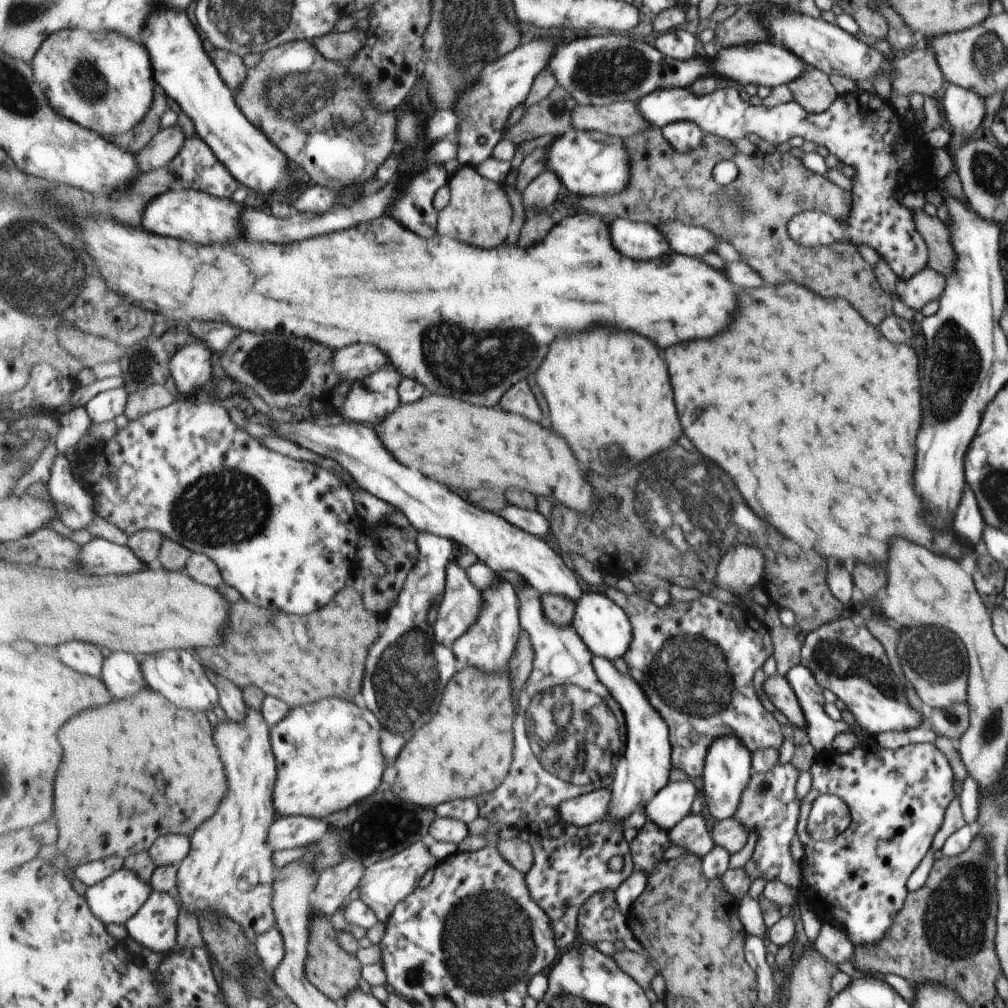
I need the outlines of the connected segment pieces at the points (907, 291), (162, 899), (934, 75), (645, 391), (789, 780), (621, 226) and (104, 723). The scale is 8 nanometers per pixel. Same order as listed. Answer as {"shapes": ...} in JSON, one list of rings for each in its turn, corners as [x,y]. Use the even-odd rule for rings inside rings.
{"shapes":[[[[927,266],[913,279],[902,282],[899,290],[900,301],[906,306],[920,311],[928,302],[940,299],[944,288],[946,288],[944,278],[942,274]]],[[[155,891],[146,906],[128,922],[129,934],[144,948],[172,953],[178,946],[181,906],[172,894]]],[[[922,43],[918,50],[892,60],[892,66],[892,94],[887,97],[888,100],[912,93],[933,97],[944,86],[945,78],[941,75],[936,54]]],[[[596,328],[582,336],[562,336],[562,340],[554,344],[554,352],[550,352],[546,358],[546,364],[542,364],[538,382],[545,398],[548,398],[555,432],[562,432],[562,436],[574,444],[584,468],[596,474],[628,474],[638,464],[650,460],[656,452],[676,444],[676,440],[682,436],[664,358],[652,340],[636,332],[612,332],[608,328]]],[[[779,762],[770,768],[768,772],[754,774],[750,780],[749,787],[746,788],[742,796],[741,806],[734,812],[732,818],[740,820],[748,834],[756,830],[758,840],[752,854],[752,859],[744,866],[742,872],[748,875],[752,882],[762,878],[762,880],[778,880],[790,888],[798,890],[802,882],[802,872],[796,868],[792,856],[790,856],[790,842],[796,836],[796,822],[800,815],[800,800],[796,798],[796,782],[802,770],[798,770],[794,764],[780,764]]],[[[618,217],[610,226],[614,244],[626,256],[634,256],[636,260],[656,260],[673,254],[666,236],[662,236],[658,226],[652,222]]],[[[150,686],[138,696],[126,700],[115,698],[106,706],[93,707],[76,716],[66,728],[62,728],[62,744],[66,744],[66,754],[55,792],[55,818],[61,830],[58,848],[76,865],[116,855],[128,858],[141,854],[167,835],[193,836],[218,814],[230,792],[229,772],[210,718],[204,712],[178,708]],[[122,804],[124,812],[132,812],[134,808],[134,822],[126,818],[124,826],[120,826]]]]}

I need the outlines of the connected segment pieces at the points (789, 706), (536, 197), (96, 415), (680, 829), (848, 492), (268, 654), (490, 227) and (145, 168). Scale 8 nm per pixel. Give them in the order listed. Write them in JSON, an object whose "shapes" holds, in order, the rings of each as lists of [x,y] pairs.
{"shapes":[[[[784,676],[768,677],[764,682],[764,692],[770,699],[770,702],[777,710],[782,712],[793,726],[806,730],[806,720],[804,720],[804,712],[800,708],[798,698],[792,690],[792,686]]],[[[550,168],[540,178],[534,180],[523,195],[526,215],[534,214],[536,210],[556,204],[560,192],[562,192],[562,184],[560,176]]],[[[125,387],[102,392],[87,404],[90,417],[96,424],[115,421],[127,412],[129,397]]],[[[690,814],[678,822],[668,833],[672,845],[678,845],[687,850],[686,853],[694,854],[702,859],[712,848],[714,842],[711,832],[706,828],[706,821],[702,814]]],[[[786,282],[786,284],[780,284],[780,286],[760,286],[760,288],[748,288],[744,292],[740,292],[738,296],[742,296],[742,300],[738,300],[738,312],[734,314],[734,324],[726,330],[726,332],[720,332],[720,336],[712,336],[712,342],[710,340],[692,340],[690,344],[676,344],[674,348],[666,350],[666,360],[670,360],[670,376],[674,376],[674,392],[678,392],[678,408],[682,408],[682,424],[686,424],[686,436],[692,440],[692,444],[698,448],[698,452],[702,452],[706,458],[714,460],[736,484],[738,484],[738,492],[742,492],[742,496],[746,496],[746,504],[750,504],[750,508],[754,508],[754,512],[758,512],[758,516],[762,516],[764,520],[770,520],[770,524],[774,524],[774,528],[782,528],[782,532],[786,532],[786,536],[790,536],[790,540],[798,540],[798,544],[802,544],[802,548],[816,548],[820,550],[824,556],[830,556],[830,558],[836,558],[838,562],[842,564],[850,564],[850,558],[854,558],[856,562],[882,562],[886,560],[888,556],[888,540],[892,536],[902,536],[906,540],[914,540],[926,548],[934,548],[934,552],[942,552],[946,550],[946,556],[954,556],[954,560],[960,561],[966,557],[971,556],[974,553],[974,548],[968,546],[960,540],[954,540],[954,536],[950,536],[948,532],[942,532],[942,534],[932,534],[928,530],[928,526],[924,524],[924,504],[922,500],[916,496],[914,488],[912,488],[912,468],[914,468],[914,454],[916,454],[916,428],[920,426],[922,422],[922,404],[920,404],[920,378],[918,378],[918,356],[916,352],[906,346],[906,344],[892,344],[890,340],[886,340],[880,330],[876,330],[874,326],[866,324],[862,320],[862,316],[858,313],[857,309],[854,309],[848,301],[841,297],[828,298],[828,296],[818,296],[816,292],[804,286],[800,286],[794,282]]],[[[346,586],[328,606],[306,616],[268,610],[247,599],[232,602],[230,606],[234,608],[230,608],[224,644],[196,650],[207,670],[221,672],[244,689],[257,685],[268,696],[288,702],[291,708],[332,696],[358,702],[356,698],[364,688],[370,652],[381,640],[385,627],[384,619],[366,607],[361,587]]],[[[460,166],[458,172],[452,176],[449,186],[450,190],[454,190],[454,200],[445,210],[440,211],[440,226],[438,226],[440,235],[454,237],[460,242],[476,242],[486,248],[498,248],[508,242],[510,228],[516,214],[514,214],[514,206],[511,206],[504,185],[487,178],[477,168]]],[[[180,125],[156,134],[153,143],[137,155],[142,173],[155,172],[172,164],[180,156],[186,140],[186,132]]]]}

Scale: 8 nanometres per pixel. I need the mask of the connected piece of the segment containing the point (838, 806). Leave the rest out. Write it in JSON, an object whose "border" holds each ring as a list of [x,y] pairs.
{"border":[[[835,796],[819,798],[810,812],[808,834],[814,841],[830,841],[850,827],[848,806]]]}

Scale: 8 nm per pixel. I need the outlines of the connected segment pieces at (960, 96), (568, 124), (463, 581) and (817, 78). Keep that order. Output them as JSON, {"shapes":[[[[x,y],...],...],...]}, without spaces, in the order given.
{"shapes":[[[[951,83],[944,92],[944,98],[942,98],[944,113],[947,114],[948,123],[952,125],[951,139],[945,146],[945,150],[953,161],[954,172],[957,172],[954,163],[956,150],[958,148],[962,150],[962,146],[968,140],[972,140],[971,136],[980,124],[987,122],[984,100],[974,90],[964,89]]],[[[559,85],[551,96],[538,105],[529,108],[527,116],[518,126],[508,128],[505,139],[515,144],[540,139],[546,135],[564,135],[573,128],[574,112],[580,108],[580,100],[574,94]]],[[[456,557],[448,567],[446,598],[435,623],[438,637],[445,644],[455,644],[474,624],[484,610],[484,592],[472,582],[469,570],[458,564]]],[[[805,64],[804,68],[805,74],[788,84],[794,95],[794,101],[806,109],[806,112],[814,114],[826,112],[839,95],[824,72],[808,64]]]]}

